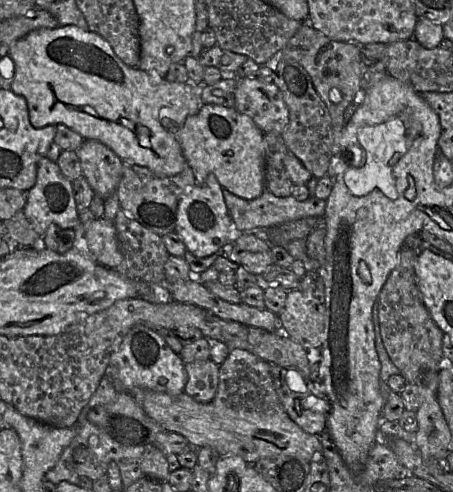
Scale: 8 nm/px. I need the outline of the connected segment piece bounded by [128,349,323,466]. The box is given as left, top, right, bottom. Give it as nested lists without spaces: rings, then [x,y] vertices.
[[[246,350],[229,351],[219,366],[217,392],[209,403],[197,402],[184,393],[170,396],[143,388],[128,392],[163,430],[184,436],[192,447],[208,446],[220,456],[240,456],[253,466],[262,458],[279,455],[294,455],[308,462],[323,460],[320,436],[306,433],[284,410],[274,389],[270,364]]]

